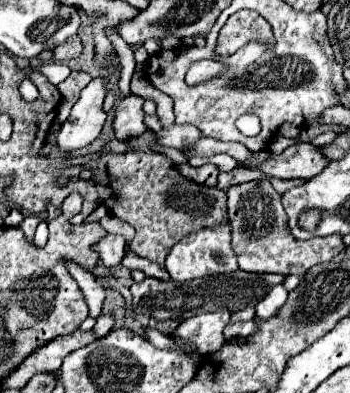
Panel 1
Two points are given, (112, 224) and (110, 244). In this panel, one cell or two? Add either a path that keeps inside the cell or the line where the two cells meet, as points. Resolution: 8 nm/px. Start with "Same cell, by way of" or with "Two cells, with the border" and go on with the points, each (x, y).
Two cells, with the border (108, 234), (122, 235), (126, 239), (126, 244), (128, 245)

